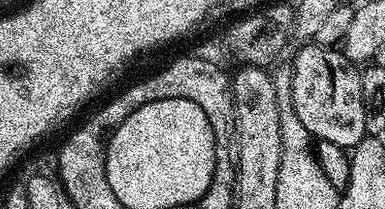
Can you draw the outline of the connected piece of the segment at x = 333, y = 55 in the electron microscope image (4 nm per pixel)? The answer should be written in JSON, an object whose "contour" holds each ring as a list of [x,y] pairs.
{"contour":[[[316,42],[302,44],[291,71],[295,114],[314,141],[335,142],[335,146],[351,150],[366,136],[360,71],[336,47],[324,48]]]}

